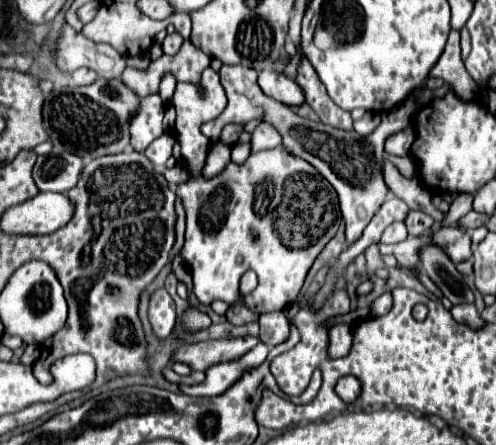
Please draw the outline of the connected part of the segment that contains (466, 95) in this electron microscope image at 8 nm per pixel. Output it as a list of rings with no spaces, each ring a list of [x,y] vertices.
[[[451,31],[445,51],[439,57],[437,67],[433,67],[429,71],[428,77],[441,77],[445,79],[457,97],[461,97],[463,101],[473,101],[479,93],[479,85],[475,85],[475,81],[471,81],[471,75],[467,73],[467,69],[463,67],[461,61],[461,49],[459,49],[459,31]]]

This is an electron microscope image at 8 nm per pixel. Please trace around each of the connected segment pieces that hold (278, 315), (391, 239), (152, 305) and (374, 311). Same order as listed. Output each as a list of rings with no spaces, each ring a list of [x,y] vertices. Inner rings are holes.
[[[283,311],[259,315],[259,325],[261,325],[259,339],[269,347],[275,347],[289,337],[289,323],[287,323]]]
[[[393,223],[385,229],[385,233],[381,237],[381,243],[399,243],[399,241],[405,241],[405,239],[407,239],[405,223]]]
[[[157,289],[149,297],[149,321],[159,339],[167,339],[175,325],[175,303],[165,289]]]
[[[383,293],[379,299],[375,299],[373,301],[373,305],[370,307],[369,316],[382,316],[391,309],[391,305],[393,305],[393,297],[391,297],[391,293]]]

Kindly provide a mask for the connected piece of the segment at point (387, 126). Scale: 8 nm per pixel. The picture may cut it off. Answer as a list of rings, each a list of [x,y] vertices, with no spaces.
[[[223,65],[221,67],[221,83],[227,91],[229,105],[217,119],[209,121],[209,125],[203,123],[201,133],[205,133],[205,137],[209,137],[211,141],[217,141],[221,129],[227,123],[245,125],[251,119],[265,117],[265,121],[273,123],[279,129],[279,133],[283,135],[283,147],[291,149],[291,153],[295,153],[297,157],[303,157],[305,161],[309,161],[333,185],[333,189],[337,191],[337,197],[339,197],[339,207],[341,207],[343,221],[345,221],[347,241],[349,243],[357,241],[361,237],[363,229],[367,227],[367,223],[371,221],[371,217],[379,211],[379,207],[385,203],[385,199],[389,195],[389,189],[383,181],[383,161],[385,161],[383,143],[389,135],[403,131],[405,127],[409,127],[415,121],[415,115],[419,111],[419,101],[416,101],[413,95],[407,97],[395,109],[383,113],[381,125],[371,135],[361,137],[361,141],[359,141],[359,133],[355,133],[355,131],[343,131],[343,129],[335,129],[325,123],[307,121],[307,119],[299,117],[295,111],[291,111],[287,105],[267,97],[257,85],[255,69],[249,69],[243,65]]]

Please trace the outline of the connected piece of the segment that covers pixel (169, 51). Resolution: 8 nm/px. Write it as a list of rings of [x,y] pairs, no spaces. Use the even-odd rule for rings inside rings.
[[[179,33],[167,35],[165,41],[163,41],[163,51],[165,51],[165,55],[175,55],[175,53],[179,51],[181,43],[183,43],[183,37],[179,37]]]

